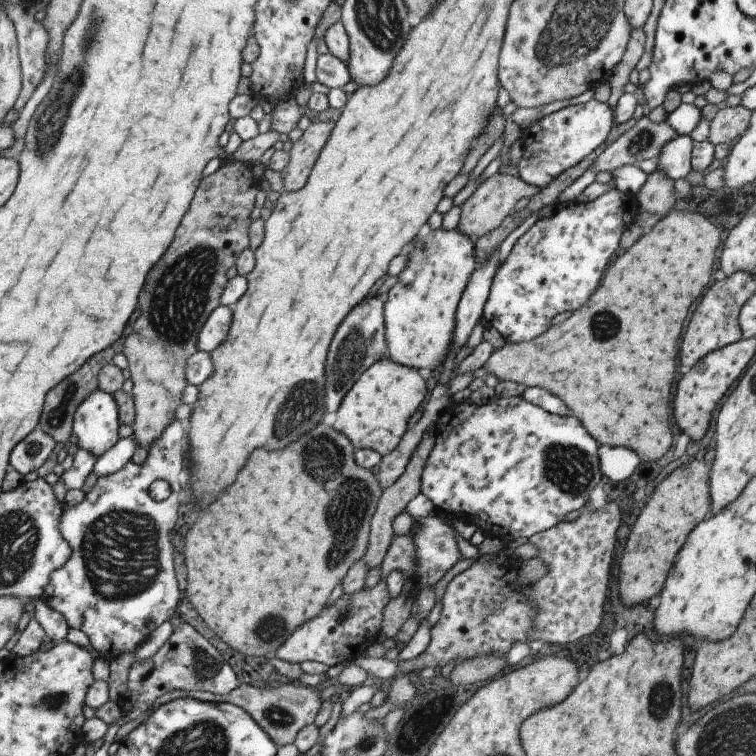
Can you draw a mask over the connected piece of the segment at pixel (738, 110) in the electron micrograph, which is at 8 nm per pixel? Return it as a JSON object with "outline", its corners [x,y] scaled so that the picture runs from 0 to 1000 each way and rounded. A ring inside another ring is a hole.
{"outline":[[[979,138],[971,142],[951,142],[937,167],[938,187],[943,193],[962,192],[985,175],[993,147],[985,144]]]}

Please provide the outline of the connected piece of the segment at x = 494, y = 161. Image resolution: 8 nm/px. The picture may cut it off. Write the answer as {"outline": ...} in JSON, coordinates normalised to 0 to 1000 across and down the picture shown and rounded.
{"outline":[[[664,176],[651,192],[634,209],[627,222],[619,230],[615,245],[598,261],[598,271],[608,274],[630,251],[631,246],[640,241],[651,230],[659,228],[663,217],[660,197],[664,194]]]}

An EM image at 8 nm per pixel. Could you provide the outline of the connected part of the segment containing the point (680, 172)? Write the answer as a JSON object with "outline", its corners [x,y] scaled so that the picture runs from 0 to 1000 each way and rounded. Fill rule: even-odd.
{"outline":[[[893,179],[885,184],[869,202],[868,224],[889,239],[905,235],[913,222],[915,185],[906,179]]]}

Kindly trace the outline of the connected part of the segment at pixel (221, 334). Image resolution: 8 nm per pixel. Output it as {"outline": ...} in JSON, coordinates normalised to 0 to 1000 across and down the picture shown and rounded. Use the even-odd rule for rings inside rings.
{"outline":[[[290,402],[274,419],[274,423],[267,429],[259,447],[259,463],[279,466],[284,458],[290,458],[300,442],[303,434],[303,421],[306,413],[303,407]]]}

